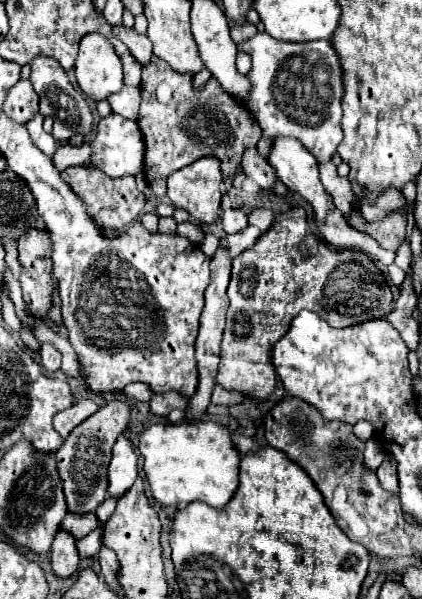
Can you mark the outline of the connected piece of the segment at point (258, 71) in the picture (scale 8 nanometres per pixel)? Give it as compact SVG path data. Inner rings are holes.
M257 33L255 37L237 43L237 51L243 51L253 57L253 67L249 71L249 79L253 83L251 101L249 107L253 113L257 113L259 127L263 129L263 137L257 143L257 151L261 157L269 155L267 145L277 137L295 137L299 139L317 161L331 161L333 153L337 151L337 145L341 143L341 97L343 97L343 79L341 79L341 67L335 49L329 41L309 41L309 43L285 43L269 37L267 33Z

